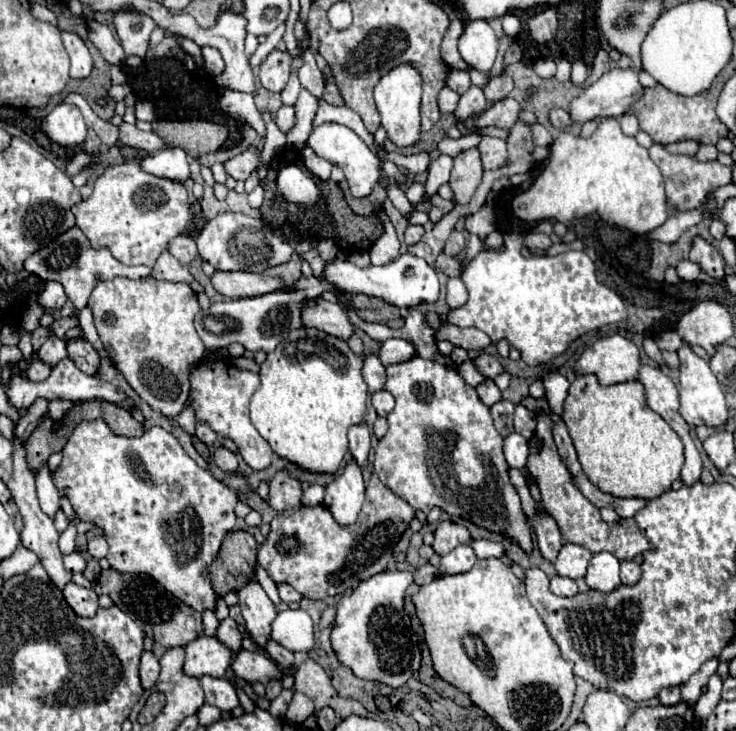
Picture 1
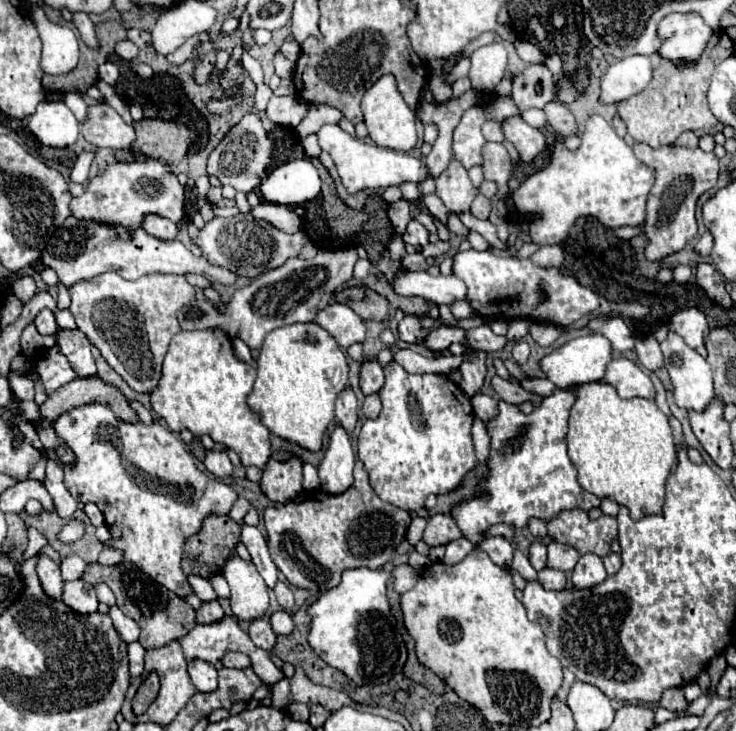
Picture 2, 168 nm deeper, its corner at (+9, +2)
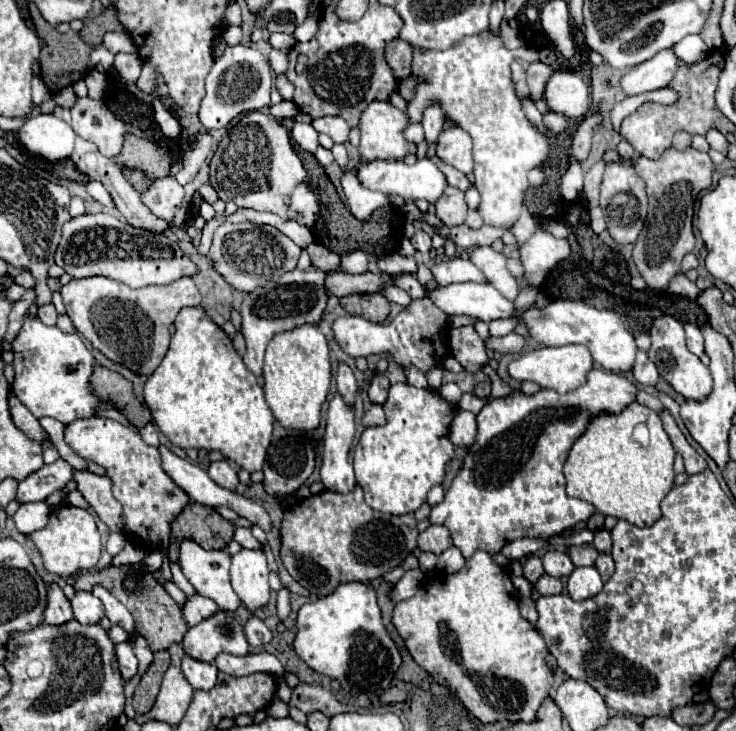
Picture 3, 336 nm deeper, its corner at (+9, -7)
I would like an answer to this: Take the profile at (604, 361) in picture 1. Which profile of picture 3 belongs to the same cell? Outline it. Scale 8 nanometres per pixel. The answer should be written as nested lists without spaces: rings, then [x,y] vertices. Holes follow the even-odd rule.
[[[569,344],[559,348],[539,348],[539,350],[527,352],[509,364],[509,374],[515,380],[521,380],[521,382],[531,380],[531,382],[537,382],[541,388],[551,388],[559,394],[565,394],[583,386],[587,382],[587,374],[591,368],[593,368],[591,352],[579,344]]]

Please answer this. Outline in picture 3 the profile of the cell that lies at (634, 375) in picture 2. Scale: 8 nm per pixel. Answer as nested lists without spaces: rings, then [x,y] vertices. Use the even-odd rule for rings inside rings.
[[[593,368],[587,374],[585,386],[579,386],[577,390],[567,394],[545,388],[539,390],[535,396],[517,392],[505,398],[489,400],[477,414],[477,440],[467,450],[463,468],[447,490],[445,500],[431,508],[429,522],[447,526],[453,544],[463,552],[465,558],[471,558],[477,550],[495,554],[505,544],[517,538],[549,538],[561,534],[565,528],[573,528],[579,522],[587,522],[595,514],[595,506],[579,498],[569,498],[565,494],[563,464],[567,460],[567,452],[573,440],[577,440],[577,436],[585,432],[593,416],[597,416],[599,412],[623,412],[631,402],[635,402],[637,392],[639,388],[623,374],[605,368]]]

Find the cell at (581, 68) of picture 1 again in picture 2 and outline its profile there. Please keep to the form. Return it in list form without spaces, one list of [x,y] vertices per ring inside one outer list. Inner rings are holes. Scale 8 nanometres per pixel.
[[[563,77],[557,85],[557,97],[561,103],[573,103],[575,101],[575,87],[573,87],[573,81],[569,77]]]

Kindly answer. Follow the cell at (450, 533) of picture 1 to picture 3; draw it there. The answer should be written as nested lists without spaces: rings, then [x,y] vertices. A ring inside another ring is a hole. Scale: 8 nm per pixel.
[[[431,524],[425,532],[419,534],[417,546],[419,546],[419,550],[423,550],[423,552],[433,552],[433,554],[439,556],[439,554],[445,552],[447,548],[451,548],[453,542],[451,542],[449,530],[447,530],[445,526]]]

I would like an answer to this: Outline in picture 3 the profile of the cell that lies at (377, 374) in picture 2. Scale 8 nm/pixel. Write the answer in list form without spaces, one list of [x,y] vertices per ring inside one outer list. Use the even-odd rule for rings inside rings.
[[[375,374],[369,384],[369,400],[373,404],[383,404],[387,398],[387,390],[389,390],[389,380],[383,374]]]

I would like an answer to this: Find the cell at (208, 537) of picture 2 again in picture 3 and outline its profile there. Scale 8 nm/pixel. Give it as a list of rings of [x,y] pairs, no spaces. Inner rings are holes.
[[[189,504],[171,524],[169,560],[179,560],[179,544],[187,538],[205,550],[223,550],[235,534],[235,526],[221,518],[215,508],[203,504]]]

